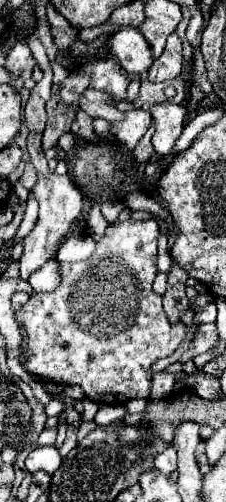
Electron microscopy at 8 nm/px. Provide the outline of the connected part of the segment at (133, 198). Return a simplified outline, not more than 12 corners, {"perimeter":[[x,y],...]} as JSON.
{"perimeter":[[143,192],[128,194],[130,210],[148,210],[170,228],[168,250],[174,244],[176,228],[170,216],[153,197]]}

